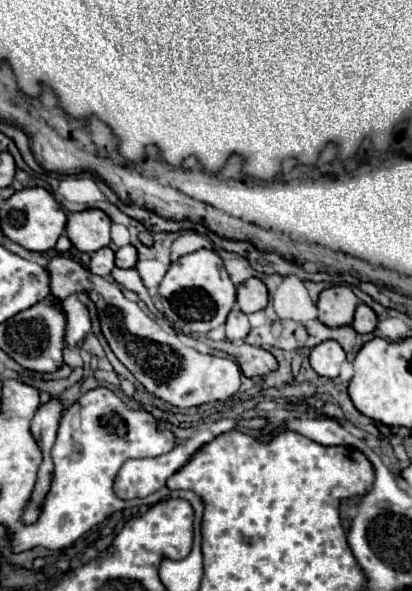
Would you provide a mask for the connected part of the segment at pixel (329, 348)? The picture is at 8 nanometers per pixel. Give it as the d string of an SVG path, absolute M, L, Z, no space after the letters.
M327 340L327 342L317 344L311 350L311 356L309 356L311 368L319 376L325 376L325 378L337 378L339 376L339 368L345 362L345 358L347 356L341 350L341 344L339 342L333 342L333 340Z

